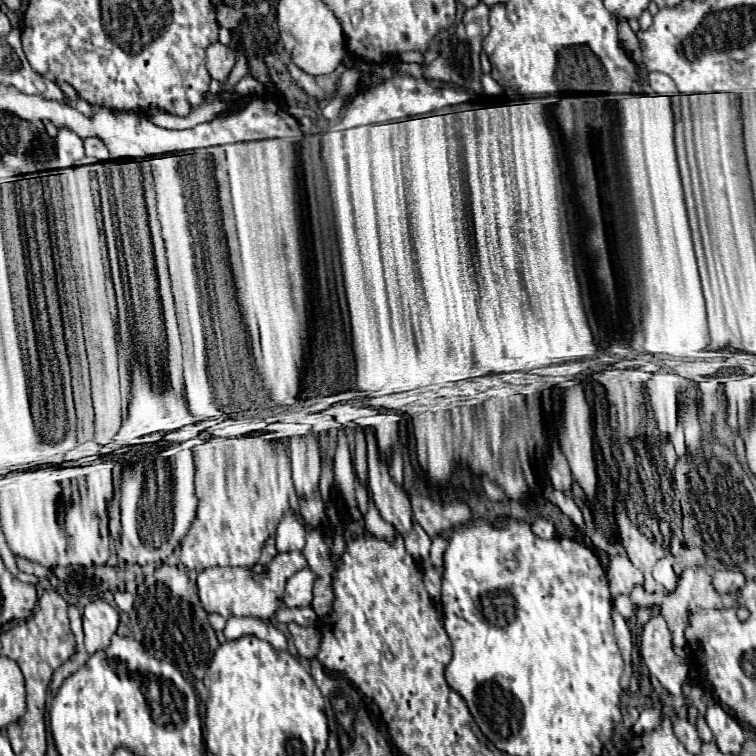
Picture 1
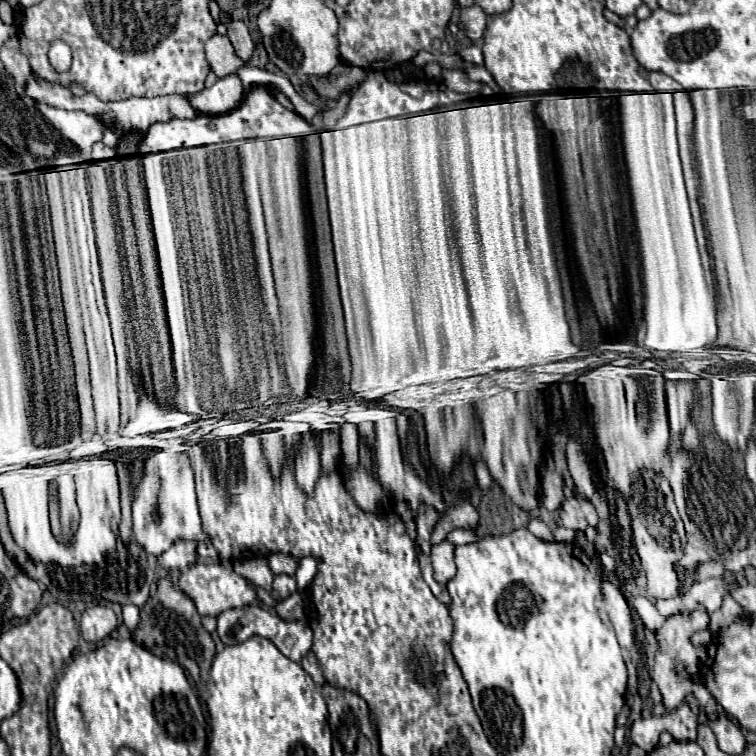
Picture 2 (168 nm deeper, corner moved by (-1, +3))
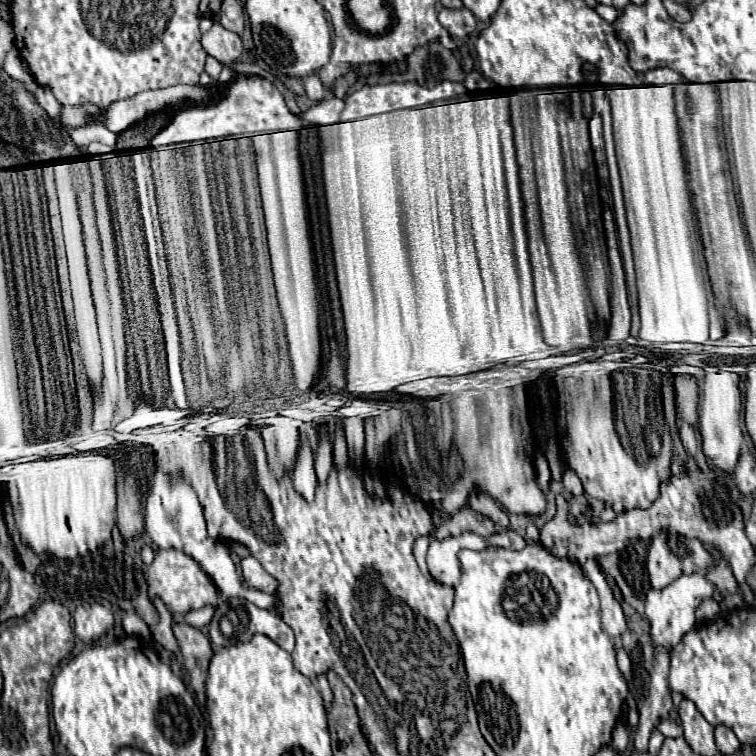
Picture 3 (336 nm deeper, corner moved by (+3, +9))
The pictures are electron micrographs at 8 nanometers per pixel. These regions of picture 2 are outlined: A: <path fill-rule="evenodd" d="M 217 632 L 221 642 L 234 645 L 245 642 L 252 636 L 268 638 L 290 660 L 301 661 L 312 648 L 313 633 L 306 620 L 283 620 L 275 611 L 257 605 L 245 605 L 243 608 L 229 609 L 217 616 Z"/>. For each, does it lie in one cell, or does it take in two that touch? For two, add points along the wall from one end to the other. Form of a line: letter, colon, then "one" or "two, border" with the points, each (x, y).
A: one

